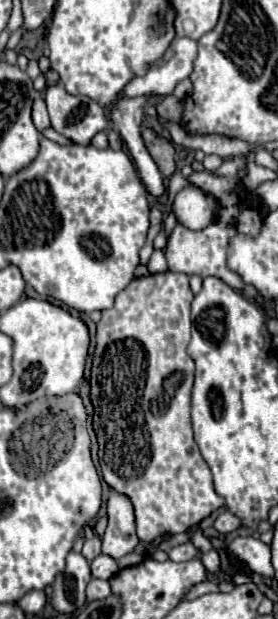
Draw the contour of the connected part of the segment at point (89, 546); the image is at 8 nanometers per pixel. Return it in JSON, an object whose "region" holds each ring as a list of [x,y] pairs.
{"region":[[[93,536],[91,540],[85,540],[81,554],[85,556],[87,562],[91,562],[95,556],[99,556],[101,554],[101,538],[99,536]]]}

